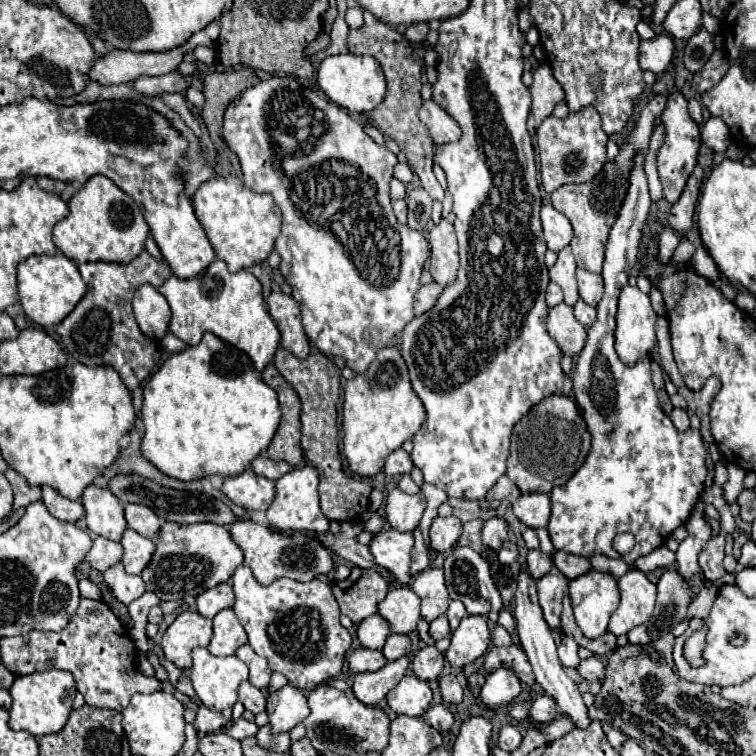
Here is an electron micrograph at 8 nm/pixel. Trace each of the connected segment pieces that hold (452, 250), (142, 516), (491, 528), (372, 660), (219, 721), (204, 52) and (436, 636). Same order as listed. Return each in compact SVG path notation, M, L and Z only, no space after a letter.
M441 219L439 225L433 227L429 233L429 245L431 245L431 261L429 271L433 279L439 285L449 285L457 277L459 269L459 255L457 255L457 237L453 223L447 219Z
M135 503L125 505L125 521L127 527L131 527L143 537L155 539L159 533L159 519L147 505L135 505Z
M491 517L483 525L483 543L491 547L493 551L499 551L501 545L507 541L509 535L509 525L501 517Z
M359 647L357 651L353 651L347 657L347 667L351 673L367 673L367 671L377 671L385 665L385 657L381 651L373 651L373 649L365 649Z
M199 707L197 709L197 717L193 721L193 727L199 735L207 735L207 733L215 733L221 731L221 727L231 719L231 709L225 711L211 711L207 707Z
M197 47L193 53L195 53L197 61L201 61L205 65L213 65L217 61L217 51L213 47Z
M437 617L435 621L429 623L429 635L433 637L433 641L439 641L443 637L451 637L451 631L449 631L449 623L445 617Z

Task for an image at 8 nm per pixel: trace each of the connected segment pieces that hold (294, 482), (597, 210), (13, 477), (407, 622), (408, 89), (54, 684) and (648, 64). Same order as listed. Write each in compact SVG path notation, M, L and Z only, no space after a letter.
M301 467L293 469L287 475L283 475L275 483L275 501L267 509L267 521L269 525L281 529L281 531L317 531L317 533L327 533L329 531L329 519L321 513L319 507L319 473L315 467Z
M655 95L641 111L641 117L633 129L633 133L629 135L627 143L621 147L615 163L607 163L603 167L603 171L599 175L595 175L591 181L581 183L581 185L563 185L557 191L551 193L551 203L557 211L561 211L573 225L573 239L571 239L571 249L577 261L577 267L587 269L591 273L601 273L601 265L603 265L603 255L605 255L605 243L607 243L607 235L609 229L617 217L617 211L621 207L621 201L625 197L625 191L629 187L629 171L633 167L633 155L637 151L645 153L647 145L649 145L649 137L655 125L655 119L663 113L667 105L667 95Z
M7 469L7 471L5 471L5 477L7 477L7 481L11 483L13 493L15 493L15 501L13 501L13 509L15 509L15 511L17 511L19 507L27 507L29 503L41 499L41 487L31 487L31 485L25 481L25 477L19 475L17 471Z
M391 587L387 597L377 605L379 615L389 623L391 633L407 635L417 629L419 615L419 597L411 587Z
M375 23L375 25L363 25L361 29L351 29L347 45L349 45L349 51L355 53L355 55L371 55L371 57L375 57L381 63L383 73L387 77L389 91L387 91L385 101L377 109L373 109L371 113L363 113L363 117L367 121L371 121L373 125L377 125L383 135L397 141L399 149L407 155L409 167L419 175L421 185L429 191L431 199L441 201L443 199L443 189L441 189L441 185L437 183L437 179L433 175L435 143L429 137L429 131L425 129L425 125L417 117L417 111L419 111L419 107L423 103L421 95L419 95L423 65L421 65L421 61L417 63L409 41L401 33L397 33L393 27L389 27L385 23Z
M51 669L43 673L15 677L15 683L11 685L9 693L13 699L13 705L9 709L9 727L15 731L23 729L35 737L41 737L49 733L59 733L65 727L77 689L75 689L73 675L69 671Z
M655 35L653 39L641 41L641 55L639 55L641 69L653 71L653 73L665 71L665 67L671 63L673 49L675 45L669 35Z

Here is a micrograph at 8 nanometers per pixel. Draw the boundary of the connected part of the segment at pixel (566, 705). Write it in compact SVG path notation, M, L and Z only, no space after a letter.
M519 571L519 585L517 585L517 593L515 593L515 621L517 621L517 633L519 633L519 641L533 665L533 673L535 673L535 679L537 683L545 689L547 695L551 695L561 713L567 715L575 727L579 729L587 729L593 719L589 717L589 709L585 707L583 703L583 697L577 689L577 685L565 675L563 671L563 665L559 663L559 657L557 657L557 645L555 645L555 639L553 639L553 631L545 625L545 619L541 617L541 607L537 603L537 591L535 591L535 581L529 573L525 571Z

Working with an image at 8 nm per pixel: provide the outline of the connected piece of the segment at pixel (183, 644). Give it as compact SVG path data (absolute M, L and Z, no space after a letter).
M185 611L165 631L161 649L163 655L179 669L189 669L191 651L195 647L207 647L211 637L213 637L211 619L201 617L199 613L193 611Z

